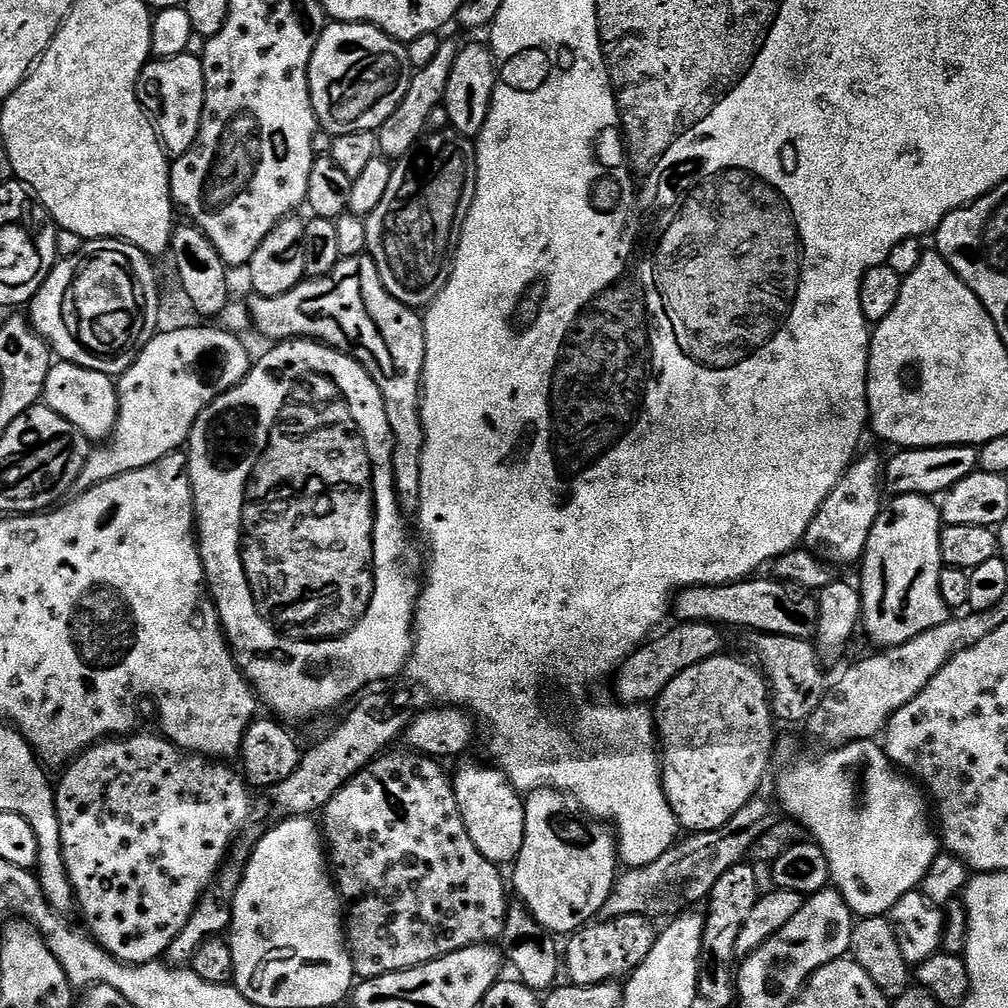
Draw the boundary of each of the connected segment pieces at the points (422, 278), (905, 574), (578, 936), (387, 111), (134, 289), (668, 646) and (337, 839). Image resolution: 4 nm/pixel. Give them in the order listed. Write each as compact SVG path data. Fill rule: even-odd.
M454 131L425 135L412 151L395 161L390 186L378 210L366 217L368 240L367 255L378 266L384 289L406 306L427 309L438 298L452 273L456 259L456 243L460 240L460 227L464 216L476 197L476 146L467 136Z
M896 496L889 504L887 501L880 517L874 522L874 530L870 530L870 538L866 542L866 550L859 565L858 589L861 594L863 631L868 631L869 638L881 649L902 646L910 642L910 638L918 638L918 634L934 626L942 626L950 619L950 609L946 602L942 602L942 594L938 590L942 567L941 527L940 509L935 499L926 496Z
M614 916L586 924L577 932L571 933L566 940L568 945L564 944L562 948L562 968L565 973L568 971L567 979L578 986L594 986L627 977L644 961L646 954L650 953L650 948L655 944L658 932L656 928L652 929L652 924L653 921L646 916Z
M332 22L325 27L318 38L318 46L308 67L308 85L312 95L312 108L321 129L332 136L354 134L355 132L376 132L394 114L398 102L406 98L414 69L408 49L401 41L388 36L373 24L345 24Z
M90 240L83 245L84 256L68 256L57 259L56 265L49 272L46 282L36 291L36 297L30 302L30 323L39 336L46 341L53 350L53 353L63 363L77 364L86 370L98 370L102 374L119 378L138 358L138 354L152 341L152 337L158 331L156 323L160 320L160 284L156 281L156 272L152 269L153 261L138 246L128 244L125 240Z
M680 622L675 626L677 628L662 633L660 637L657 635L651 642L641 644L620 663L614 676L619 703L651 705L659 700L662 690L666 690L682 670L690 670L690 666L698 666L725 651L724 636L720 633L723 631L717 625Z
M403 750L404 752L389 751L387 754L381 754L376 757L372 763L367 764L363 772L354 777L350 782L346 782L346 786L342 786L342 790L338 790L334 794L334 798L330 798L330 802L322 810L324 816L324 824L322 820L322 839L326 845L326 856L330 861L330 871L334 877L334 883L340 893L340 899L346 905L346 939L348 941L348 952L352 955L352 970L360 980L369 980L370 978L378 978L382 974L390 974L391 972L401 972L402 970L410 970L414 966L422 966L426 962L434 962L443 955L454 954L463 948L469 948L475 944L492 944L499 941L503 934L504 923L506 922L507 912L510 905L508 899L509 889L506 887L506 880L500 877L501 869L497 865L491 864L486 858L482 858L482 854L478 854L478 846L474 846L474 842L470 842L470 834L466 834L466 826L462 822L462 814L458 810L458 802L456 795L452 790L452 781L449 773L444 773L444 768L439 759L431 756L421 756L420 753L411 750Z

